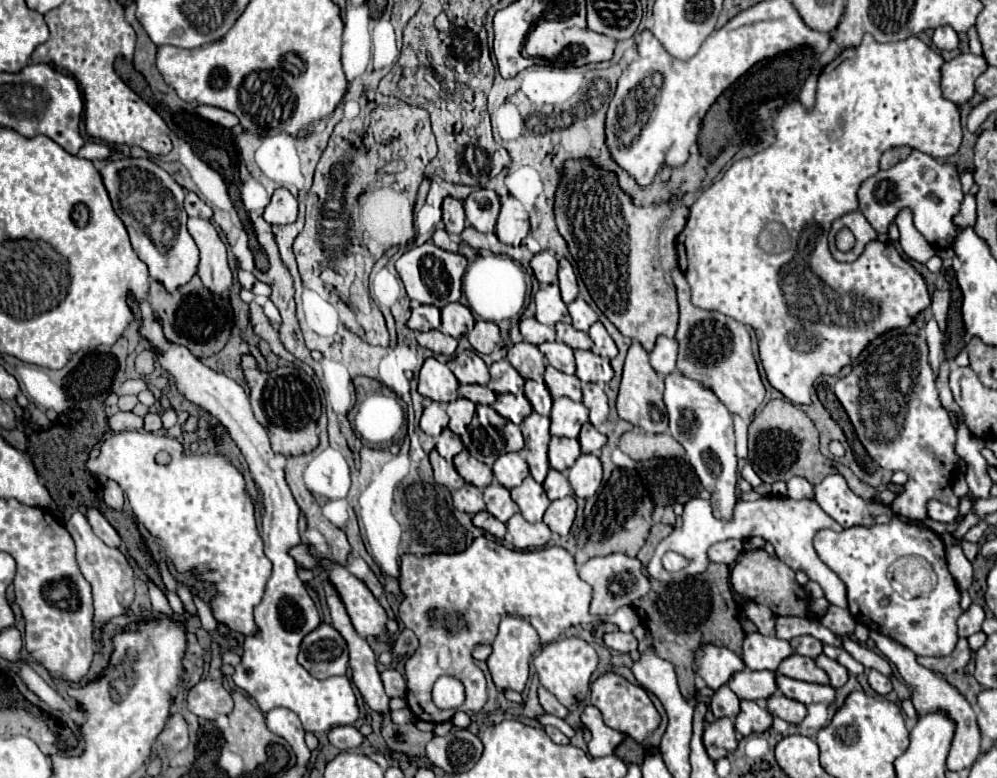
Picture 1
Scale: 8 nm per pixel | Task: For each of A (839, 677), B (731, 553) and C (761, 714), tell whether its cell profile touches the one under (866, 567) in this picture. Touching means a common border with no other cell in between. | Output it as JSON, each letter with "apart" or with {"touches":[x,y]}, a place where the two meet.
{"A":"apart","B":"apart","C":"apart"}

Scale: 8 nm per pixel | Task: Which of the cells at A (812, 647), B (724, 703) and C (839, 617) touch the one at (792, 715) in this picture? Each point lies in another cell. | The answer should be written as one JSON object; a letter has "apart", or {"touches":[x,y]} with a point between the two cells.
{"A":"apart","B":"apart","C":"apart"}

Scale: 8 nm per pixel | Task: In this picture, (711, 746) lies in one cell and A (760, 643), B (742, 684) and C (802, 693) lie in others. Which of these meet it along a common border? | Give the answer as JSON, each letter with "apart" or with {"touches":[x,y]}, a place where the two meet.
{"A":"apart","B":"apart","C":"apart"}

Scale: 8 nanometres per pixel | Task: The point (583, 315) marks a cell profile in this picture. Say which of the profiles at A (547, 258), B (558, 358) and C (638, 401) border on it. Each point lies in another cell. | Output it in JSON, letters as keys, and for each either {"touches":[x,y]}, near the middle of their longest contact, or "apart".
{"A":"apart","B":"apart","C":"apart"}

